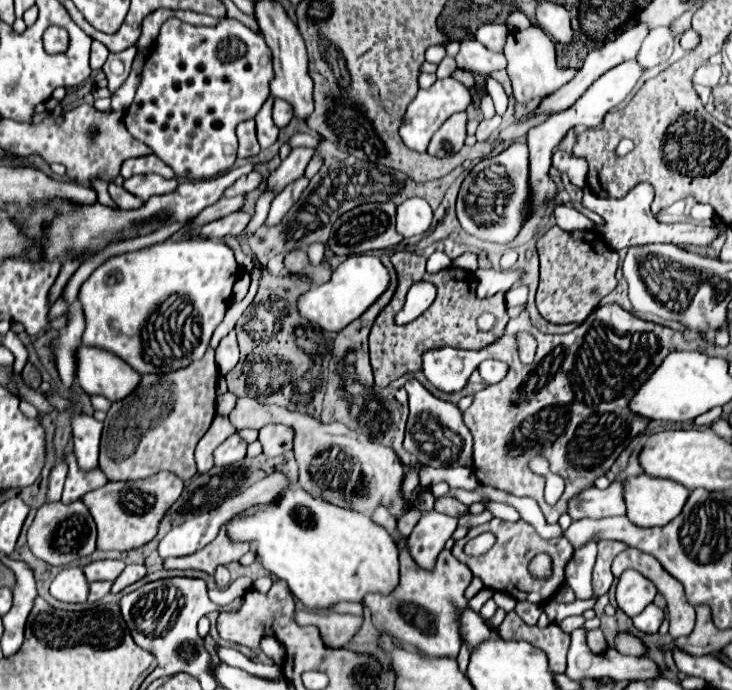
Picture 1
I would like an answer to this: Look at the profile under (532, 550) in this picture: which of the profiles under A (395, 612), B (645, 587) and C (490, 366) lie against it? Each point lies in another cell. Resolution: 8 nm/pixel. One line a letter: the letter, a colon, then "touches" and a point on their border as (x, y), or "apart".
A: touches (462, 562)
B: apart
C: apart

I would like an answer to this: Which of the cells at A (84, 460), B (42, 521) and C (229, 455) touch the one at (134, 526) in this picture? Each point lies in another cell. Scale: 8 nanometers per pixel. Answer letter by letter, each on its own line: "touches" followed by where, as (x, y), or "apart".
A: apart
B: touches (93, 520)
C: apart

